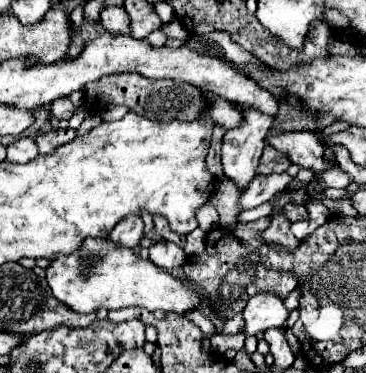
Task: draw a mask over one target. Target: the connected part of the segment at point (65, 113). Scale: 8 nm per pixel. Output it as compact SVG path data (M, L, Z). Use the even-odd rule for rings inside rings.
M68 96L58 98L58 100L54 100L54 104L52 104L52 116L58 118L58 120L70 120L74 112L76 112L76 108L74 108L74 104L70 102Z

